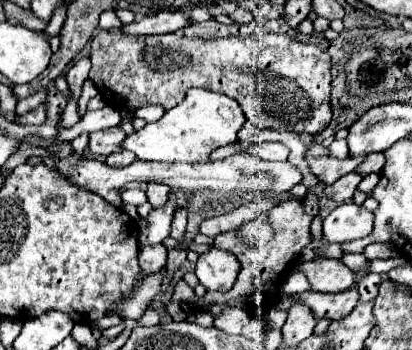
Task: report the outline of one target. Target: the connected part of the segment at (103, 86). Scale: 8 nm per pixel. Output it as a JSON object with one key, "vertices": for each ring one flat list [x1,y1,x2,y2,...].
{"vertices":[[101,32,91,44,93,68,89,78,105,96,107,104,117,110,135,112,141,106,163,106,165,110,179,104,185,92,193,86,227,94,235,98,247,120,259,128,293,130,319,134,331,122,331,58,325,50,311,44,301,44,285,34,249,34,229,38,187,38,181,34,163,36,127,36,121,32]]}

